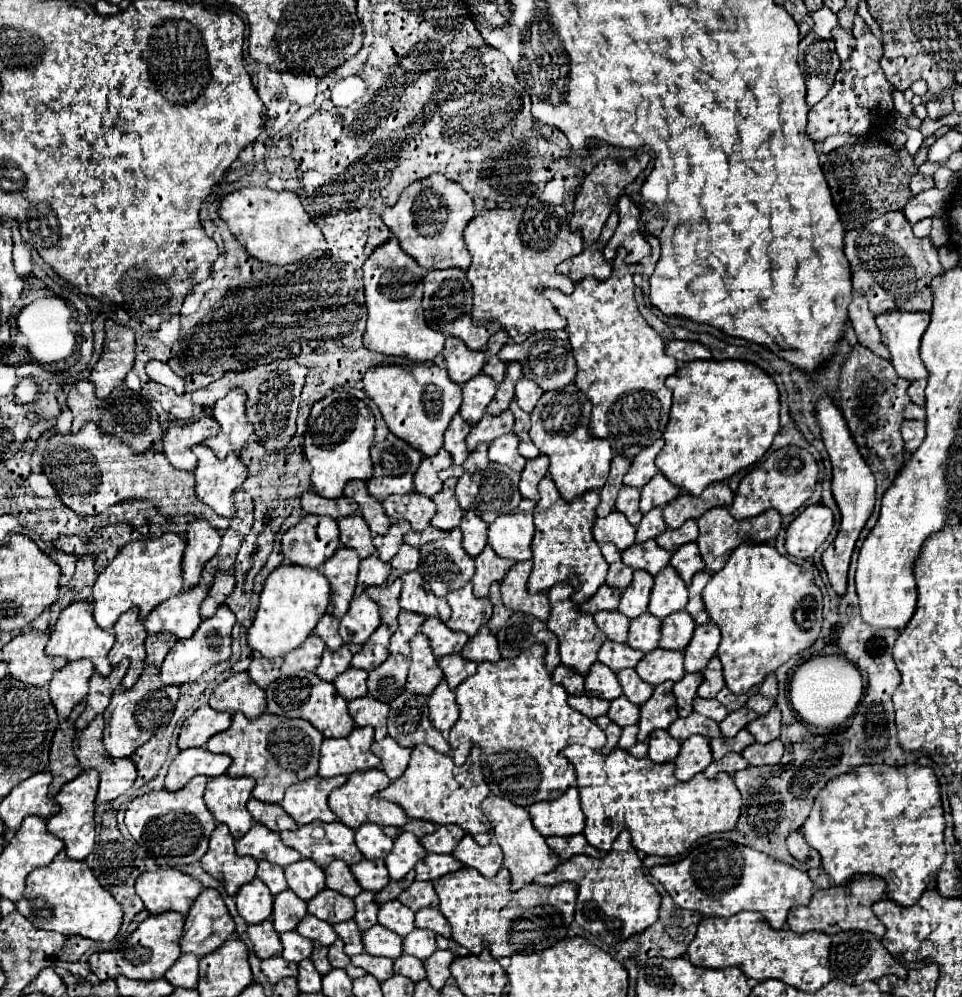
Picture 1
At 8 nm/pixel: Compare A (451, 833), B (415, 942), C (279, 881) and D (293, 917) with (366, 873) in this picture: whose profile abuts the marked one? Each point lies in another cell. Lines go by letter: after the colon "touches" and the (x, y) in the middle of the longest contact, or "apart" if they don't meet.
A: apart
B: apart
C: apart
D: apart

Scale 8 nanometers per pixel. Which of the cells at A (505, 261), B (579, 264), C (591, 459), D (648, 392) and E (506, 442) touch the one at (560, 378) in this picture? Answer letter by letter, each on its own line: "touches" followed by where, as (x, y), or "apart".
A: touches (537, 332)
B: apart
C: touches (558, 388)
D: touches (572, 354)
E: apart

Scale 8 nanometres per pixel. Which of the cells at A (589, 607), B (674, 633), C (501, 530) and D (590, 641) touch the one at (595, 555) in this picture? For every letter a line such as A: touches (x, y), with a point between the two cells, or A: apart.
A: touches (593, 594)
B: apart
C: touches (534, 530)
D: touches (571, 592)

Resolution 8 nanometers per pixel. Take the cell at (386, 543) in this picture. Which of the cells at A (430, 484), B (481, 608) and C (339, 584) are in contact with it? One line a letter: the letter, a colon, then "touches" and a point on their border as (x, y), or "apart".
A: apart
B: apart
C: apart

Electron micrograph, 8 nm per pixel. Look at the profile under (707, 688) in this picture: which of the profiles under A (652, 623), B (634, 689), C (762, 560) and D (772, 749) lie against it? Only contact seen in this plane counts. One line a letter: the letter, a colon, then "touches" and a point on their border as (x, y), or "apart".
A: apart
B: apart
C: touches (721, 669)
D: apart

